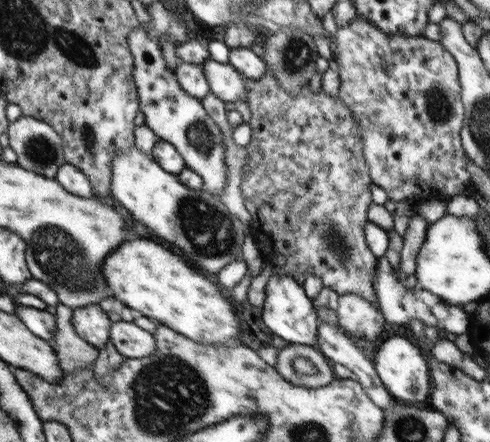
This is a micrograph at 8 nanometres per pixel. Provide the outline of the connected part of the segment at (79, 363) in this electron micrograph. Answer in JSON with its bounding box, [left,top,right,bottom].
[52,303,99,379]

